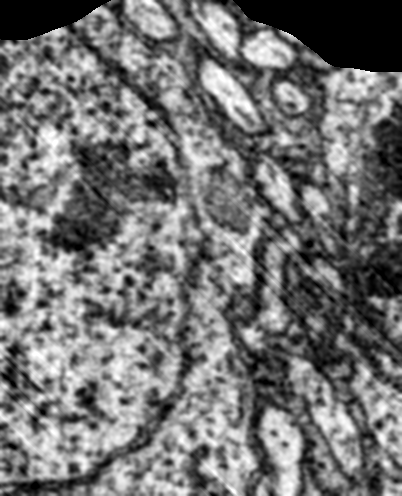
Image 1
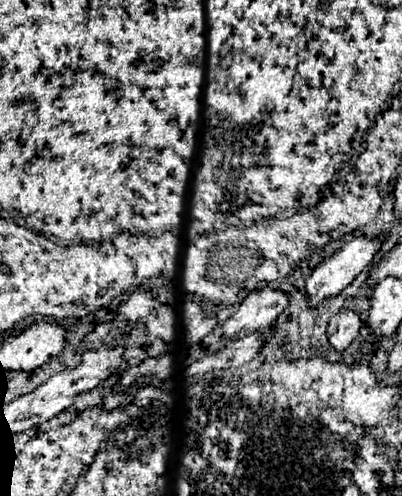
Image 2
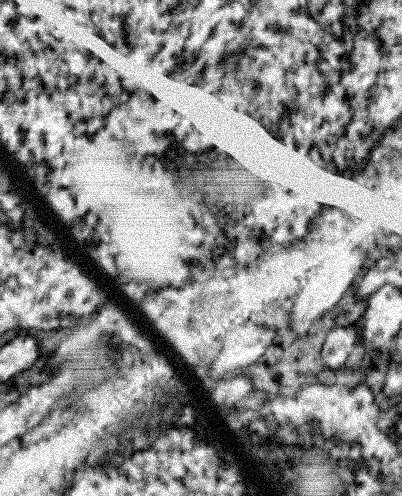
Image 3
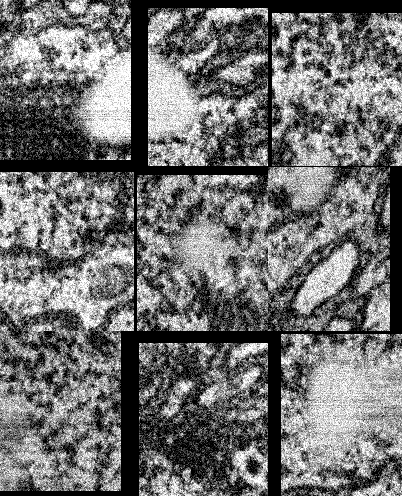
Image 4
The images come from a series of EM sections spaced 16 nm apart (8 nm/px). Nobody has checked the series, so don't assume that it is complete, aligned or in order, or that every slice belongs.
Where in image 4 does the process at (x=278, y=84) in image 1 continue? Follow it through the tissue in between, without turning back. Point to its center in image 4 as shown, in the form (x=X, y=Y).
(x=77, y=0)

